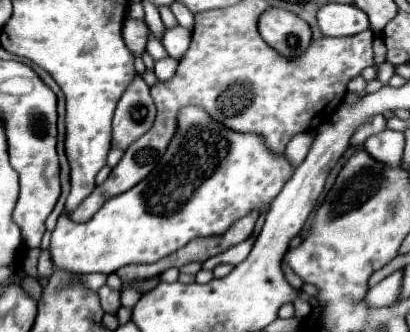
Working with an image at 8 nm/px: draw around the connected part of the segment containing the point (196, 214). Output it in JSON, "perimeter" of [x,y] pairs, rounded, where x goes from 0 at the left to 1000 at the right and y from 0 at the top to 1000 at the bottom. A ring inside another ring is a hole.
{"perimeter":[[[459,322],[439,334],[434,395],[410,455],[380,509],[341,545],[317,575],[263,599],[249,630],[210,672],[166,666],[161,648],[141,654],[137,690],[127,696],[122,768],[137,816],[161,816],[176,828],[215,828],[215,822],[254,822],[268,828],[302,798],[322,792],[380,792],[385,780],[424,762],[449,744],[473,714],[537,708],[566,678],[576,660],[595,654],[615,630],[654,630],[659,605],[683,581],[688,557],[712,533],[717,503],[698,485],[693,467],[663,467],[644,425],[624,407],[566,401],[546,389],[546,377],[517,364],[507,340],[488,322]]]}

